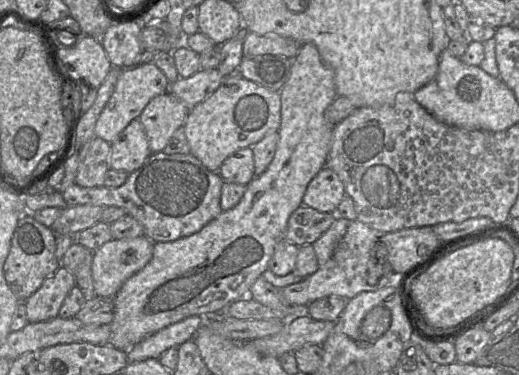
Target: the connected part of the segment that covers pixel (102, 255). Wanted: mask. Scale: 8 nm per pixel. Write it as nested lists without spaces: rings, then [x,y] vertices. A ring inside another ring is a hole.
[[[146,236],[126,239],[111,239],[93,251],[92,277],[96,296],[113,297],[123,283],[140,271],[151,260],[154,242]]]

